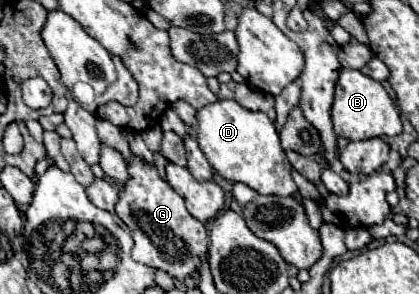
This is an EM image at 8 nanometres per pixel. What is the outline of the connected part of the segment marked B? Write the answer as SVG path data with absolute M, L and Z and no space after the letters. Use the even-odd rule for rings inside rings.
M343 69L337 83L335 83L335 99L331 105L331 119L333 129L339 137L345 137L349 141L361 141L361 139L373 139L383 135L399 135L403 131L399 111L389 97L389 93L383 89L383 85L369 75L363 75L357 69Z

